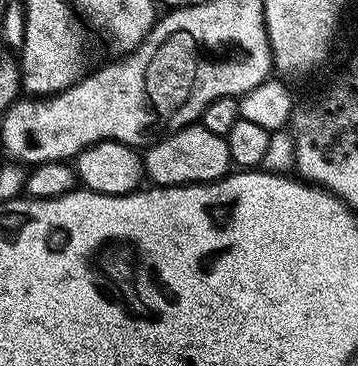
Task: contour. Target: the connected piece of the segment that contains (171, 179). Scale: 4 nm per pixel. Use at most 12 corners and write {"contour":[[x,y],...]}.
{"contour":[[187,125],[143,150],[153,186],[204,185],[233,168],[227,137]]}

